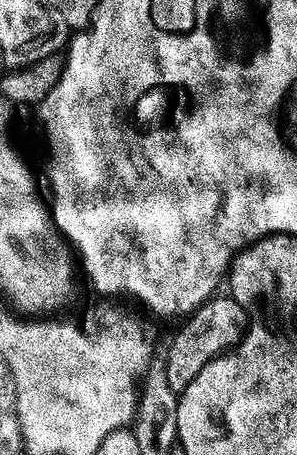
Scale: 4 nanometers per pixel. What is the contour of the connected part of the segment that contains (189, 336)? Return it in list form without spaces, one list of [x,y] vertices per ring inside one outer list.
[[[217,295],[213,296],[188,316],[167,347],[162,368],[166,373],[167,385],[176,395],[184,391],[195,379],[203,365],[217,358],[220,353],[228,352],[236,347],[245,333],[247,326],[245,310],[232,297],[221,298]]]

